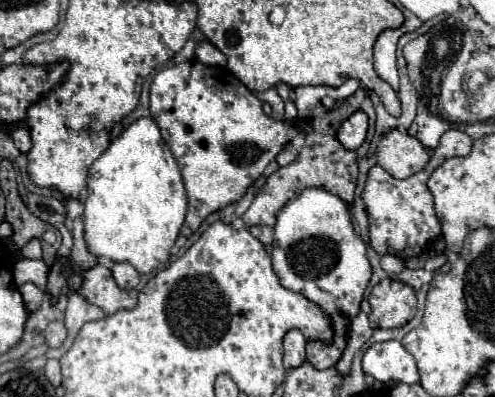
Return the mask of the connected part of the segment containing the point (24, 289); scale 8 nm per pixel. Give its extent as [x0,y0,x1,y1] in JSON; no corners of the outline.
[19,283,43,313]

